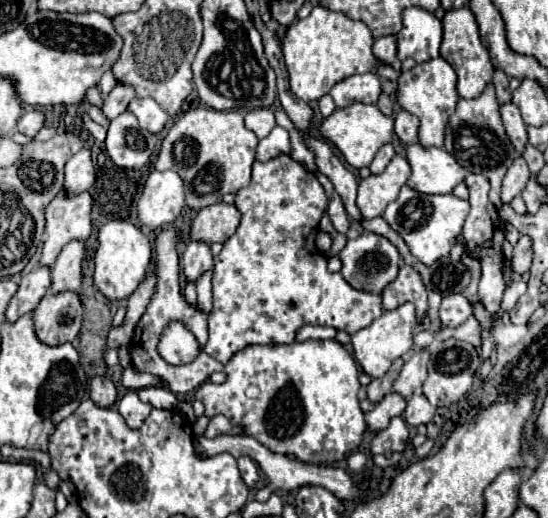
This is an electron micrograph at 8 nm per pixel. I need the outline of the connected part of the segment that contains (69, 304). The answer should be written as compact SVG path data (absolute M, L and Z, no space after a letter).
M75 291L49 293L33 311L35 333L47 345L73 341L81 329L83 305Z

